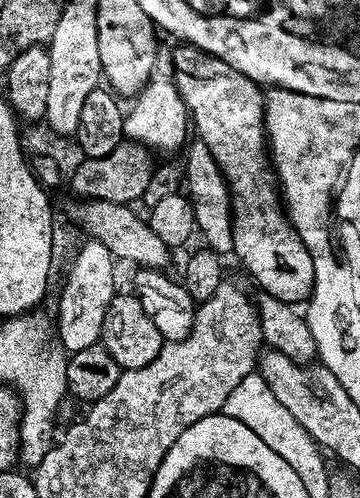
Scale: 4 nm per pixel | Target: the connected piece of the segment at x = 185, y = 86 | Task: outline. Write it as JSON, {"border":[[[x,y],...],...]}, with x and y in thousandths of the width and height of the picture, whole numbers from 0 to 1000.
{"border":[[[536,90],[489,92],[481,106],[481,147],[475,161],[492,171],[497,191],[525,221],[561,289],[581,297],[592,321],[625,349],[642,382],[642,458],[647,462],[644,506],[658,506],[664,522],[706,560],[736,578],[744,594],[794,604],[803,612],[856,606],[875,568],[875,528],[819,456],[803,444],[803,430],[786,418],[786,388],[775,378],[769,349],[753,329],[753,301],[742,289],[736,243],[736,187],[711,163],[686,159],[653,135],[619,118],[567,106]]]}

